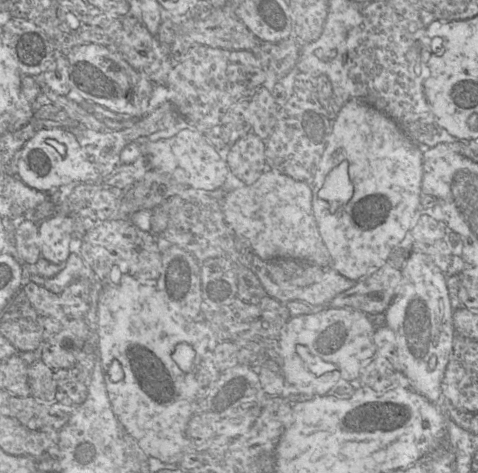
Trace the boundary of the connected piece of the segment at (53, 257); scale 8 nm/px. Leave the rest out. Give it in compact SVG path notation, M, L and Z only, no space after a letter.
M52 215L38 226L42 257L55 264L65 263L71 254L73 215Z

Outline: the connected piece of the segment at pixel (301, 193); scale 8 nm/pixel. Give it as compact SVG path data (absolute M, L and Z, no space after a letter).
M266 169L252 184L227 192L222 210L236 237L249 240L254 253L261 259L289 258L322 268L331 267L331 256L312 210L311 185L276 170Z

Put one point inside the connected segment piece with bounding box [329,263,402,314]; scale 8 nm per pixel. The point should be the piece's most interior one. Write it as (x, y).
(373, 294)

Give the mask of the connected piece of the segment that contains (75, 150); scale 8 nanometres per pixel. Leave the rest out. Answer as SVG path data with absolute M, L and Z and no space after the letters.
M39 128L21 150L16 176L41 192L68 184L97 183L102 178L87 158L75 132L65 128Z

